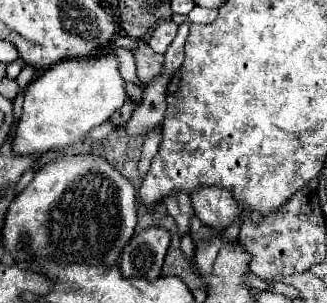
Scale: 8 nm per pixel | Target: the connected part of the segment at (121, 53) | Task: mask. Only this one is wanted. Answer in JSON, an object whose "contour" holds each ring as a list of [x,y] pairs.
{"contour":[[[117,47],[113,53],[115,53],[117,61],[119,61],[121,77],[123,77],[125,81],[139,83],[139,81],[137,81],[137,73],[135,73],[135,57],[133,57],[133,51],[131,51],[131,49],[125,49],[125,47]]]}

